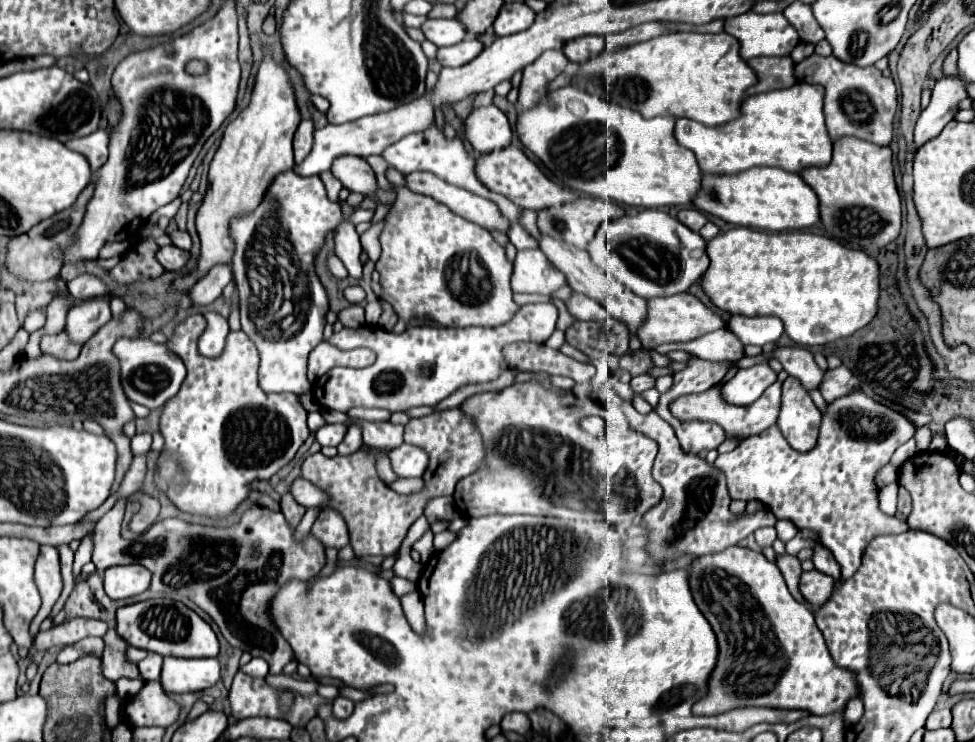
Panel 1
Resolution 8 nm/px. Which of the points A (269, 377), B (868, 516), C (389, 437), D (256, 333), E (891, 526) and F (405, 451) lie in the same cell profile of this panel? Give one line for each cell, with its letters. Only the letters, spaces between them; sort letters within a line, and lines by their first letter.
A D
B E
C
F

